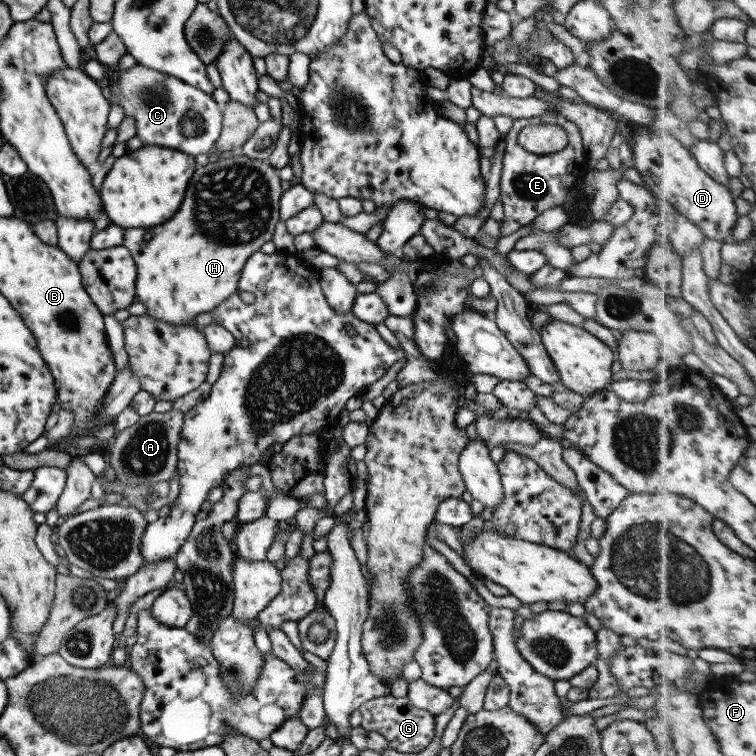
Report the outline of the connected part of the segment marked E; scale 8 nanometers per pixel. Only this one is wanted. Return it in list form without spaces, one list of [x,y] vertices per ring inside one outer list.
[[[542,114],[536,116],[536,120],[542,123],[556,124],[567,131],[569,137],[568,146],[563,151],[557,151],[554,155],[533,155],[525,151],[517,142],[518,134],[522,128],[528,126],[526,120],[516,119],[510,132],[503,136],[504,156],[500,180],[500,200],[504,207],[504,222],[500,227],[500,236],[508,236],[520,227],[530,225],[538,215],[555,207],[563,207],[566,196],[570,190],[581,192],[584,186],[586,174],[594,170],[589,162],[580,130],[564,116],[558,114]]]

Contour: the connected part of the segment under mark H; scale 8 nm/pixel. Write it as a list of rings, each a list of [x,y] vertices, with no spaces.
[[[238,152],[232,157],[211,159],[206,165],[200,166],[200,168],[194,172],[194,176],[192,176],[192,180],[190,180],[190,184],[188,184],[186,196],[184,196],[184,200],[182,200],[180,210],[176,212],[176,216],[174,216],[172,220],[168,220],[166,224],[160,224],[160,226],[156,226],[156,228],[150,228],[150,230],[148,230],[150,236],[146,236],[146,232],[140,229],[124,230],[123,245],[130,250],[137,266],[137,301],[142,302],[142,304],[146,306],[146,315],[152,316],[152,318],[156,318],[156,320],[160,320],[160,322],[166,322],[166,324],[174,324],[174,326],[182,326],[182,324],[184,324],[184,326],[187,326],[198,314],[202,314],[202,312],[210,313],[216,306],[220,306],[228,296],[236,293],[240,273],[242,273],[246,261],[248,261],[255,252],[260,250],[264,242],[272,240],[274,228],[279,221],[279,205],[282,194],[283,190],[281,188],[278,169],[274,168],[274,166],[270,165],[265,160],[253,159],[242,154],[242,152]]]

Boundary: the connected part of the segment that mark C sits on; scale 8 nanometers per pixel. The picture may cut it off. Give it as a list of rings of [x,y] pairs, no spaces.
[[[137,64],[119,74],[111,88],[110,103],[124,110],[125,118],[134,118],[136,137],[143,146],[160,146],[192,154],[209,155],[218,141],[223,122],[222,107],[211,94],[191,86],[175,76],[160,73]]]

